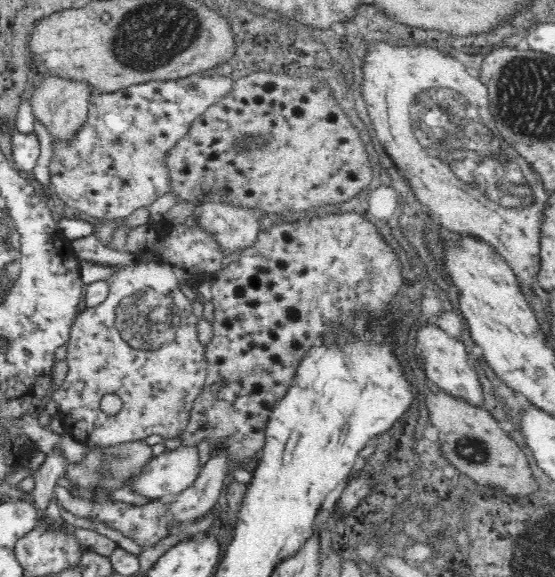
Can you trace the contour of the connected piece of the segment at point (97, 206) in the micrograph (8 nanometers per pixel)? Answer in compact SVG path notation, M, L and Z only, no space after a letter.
M189 75L177 81L149 81L141 85L131 85L115 93L91 93L89 109L85 121L75 129L69 139L53 139L53 159L49 163L51 173L51 193L77 211L83 211L97 219L129 217L141 207L151 207L159 197L173 191L173 179L169 167L169 153L177 149L179 141L187 137L193 121L201 117L207 109L223 101L233 91L233 79L223 75L203 77Z

